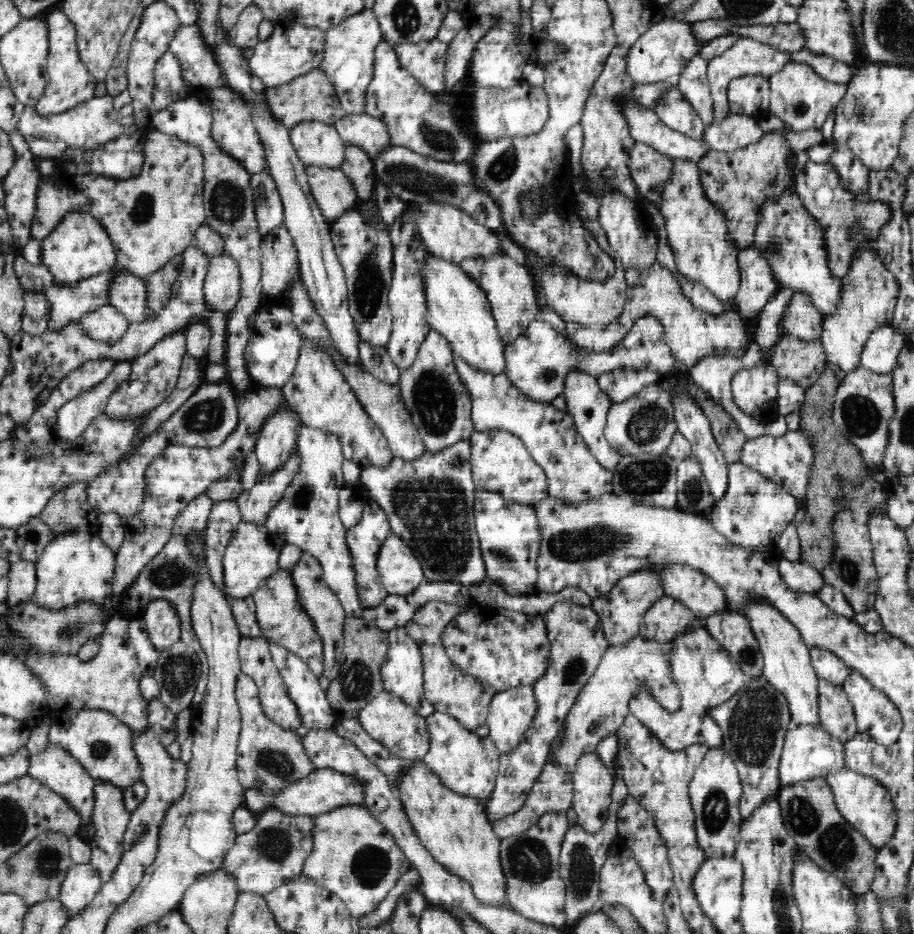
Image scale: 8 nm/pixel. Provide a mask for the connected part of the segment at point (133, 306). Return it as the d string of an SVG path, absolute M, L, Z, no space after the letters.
M118 273L108 286L108 305L120 311L129 324L148 321L150 309L145 279Z

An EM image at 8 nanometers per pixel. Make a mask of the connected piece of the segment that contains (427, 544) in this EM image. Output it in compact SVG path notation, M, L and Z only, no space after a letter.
M461 441L438 453L426 451L411 461L394 457L388 464L368 464L361 469L359 481L367 491L368 500L378 503L383 508L391 532L404 539L413 550L423 568L427 583L452 582L468 586L488 581L472 511L475 485L470 456L471 445L468 441Z

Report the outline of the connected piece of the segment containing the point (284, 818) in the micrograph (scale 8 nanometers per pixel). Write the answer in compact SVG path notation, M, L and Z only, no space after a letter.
M276 809L256 814L256 824L250 832L240 834L236 844L224 857L218 869L233 876L240 893L268 894L303 871L305 860L313 848L313 818L302 815L288 816Z

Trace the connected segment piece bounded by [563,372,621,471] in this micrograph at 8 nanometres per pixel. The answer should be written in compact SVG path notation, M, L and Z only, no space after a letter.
M569 372L563 380L563 395L567 406L566 412L571 414L574 419L576 429L584 443L588 446L589 451L593 454L593 458L600 463L605 470L614 471L621 455L612 449L612 446L606 441L604 430L607 426L607 414L609 408L613 405L611 400L601 392L597 386L597 380L590 374L584 372Z

